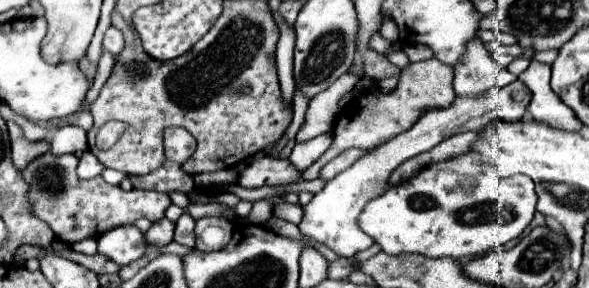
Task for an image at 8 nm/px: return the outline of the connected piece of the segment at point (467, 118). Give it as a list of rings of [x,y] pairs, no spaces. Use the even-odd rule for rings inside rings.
[[[514,81],[506,87],[488,91],[488,93],[478,95],[478,97],[456,97],[452,107],[426,111],[414,123],[414,127],[396,135],[394,139],[390,139],[384,145],[370,149],[370,153],[364,155],[362,159],[358,159],[356,165],[348,167],[346,171],[338,173],[332,181],[328,181],[326,187],[312,197],[312,201],[310,201],[312,213],[310,213],[310,203],[304,207],[304,219],[300,223],[300,231],[304,235],[316,239],[318,243],[330,247],[340,257],[354,257],[356,253],[368,249],[374,243],[374,239],[358,227],[358,215],[362,213],[362,209],[368,201],[380,197],[382,193],[386,193],[390,189],[388,177],[400,163],[404,163],[406,159],[410,159],[418,153],[430,151],[440,141],[444,141],[456,133],[480,131],[482,127],[486,127],[494,121],[518,121],[520,117],[524,117],[528,101],[530,101],[528,87],[520,81]],[[498,117],[502,117],[502,119],[498,119]],[[314,201],[326,201],[326,203],[314,205]],[[310,215],[312,215],[312,221],[310,221]]]

